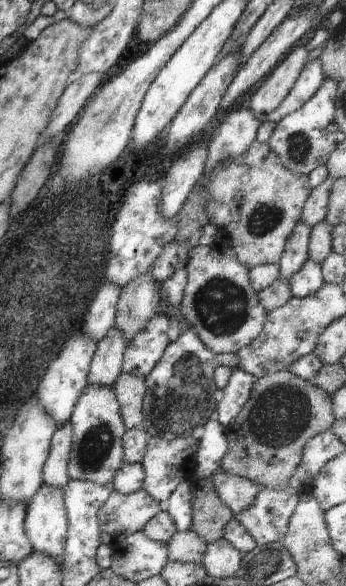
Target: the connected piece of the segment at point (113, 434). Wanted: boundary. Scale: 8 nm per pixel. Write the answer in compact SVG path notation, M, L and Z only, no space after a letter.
M87 383L69 422L73 429L73 443L67 466L68 476L112 488L113 477L123 464L122 435L127 430L112 388Z

